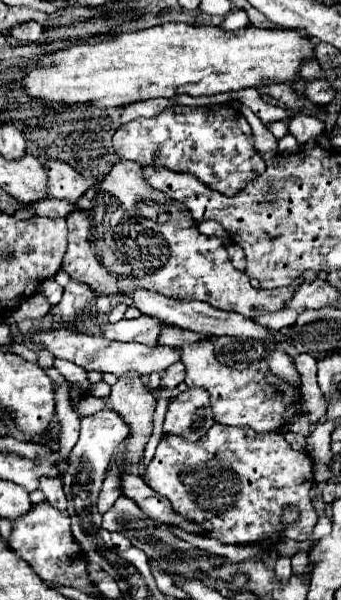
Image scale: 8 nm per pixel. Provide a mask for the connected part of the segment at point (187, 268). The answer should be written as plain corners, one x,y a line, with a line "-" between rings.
120,159
118,163
114,163
106,179
100,181
98,187
90,187
80,197
74,213
70,213
66,221
68,221
68,251
64,255
62,269
74,281
82,281
90,285
90,289
98,295
100,293
126,295
126,293
134,293
134,289
150,289
166,297
182,297
182,301
188,301
188,299
204,301
212,307
218,307
224,311
236,311
236,313
242,313
244,317
254,319
262,313
282,309
284,303
292,297
294,287
298,287
296,283
296,285
270,289
270,291
254,289
250,285
250,277
244,271
238,271
232,267
222,241
218,237
206,237
198,229
194,229
196,223
190,217
190,211
186,209
186,205
174,199
170,201
166,193
156,191
146,181
142,181
140,165
136,161

